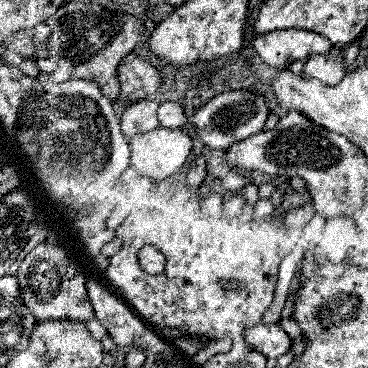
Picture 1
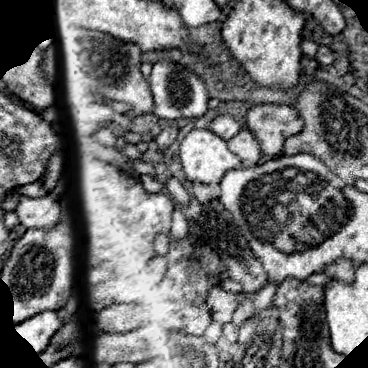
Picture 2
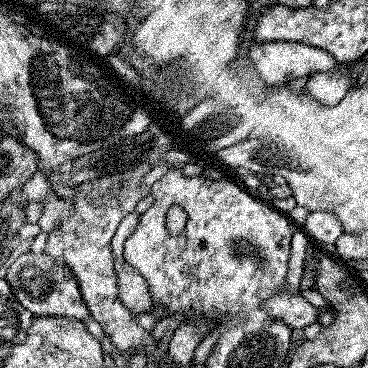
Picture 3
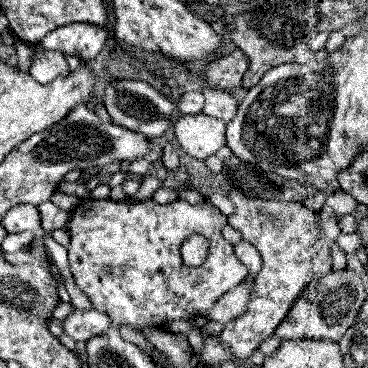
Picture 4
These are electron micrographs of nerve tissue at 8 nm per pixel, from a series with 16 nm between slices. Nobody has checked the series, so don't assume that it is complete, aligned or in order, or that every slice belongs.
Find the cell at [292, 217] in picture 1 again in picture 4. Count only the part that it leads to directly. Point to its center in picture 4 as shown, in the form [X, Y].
[68, 203]

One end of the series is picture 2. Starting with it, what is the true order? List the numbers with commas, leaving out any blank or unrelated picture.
2, 3, 1, 4

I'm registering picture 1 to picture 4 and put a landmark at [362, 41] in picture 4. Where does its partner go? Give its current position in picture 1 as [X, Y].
[0, 71]

